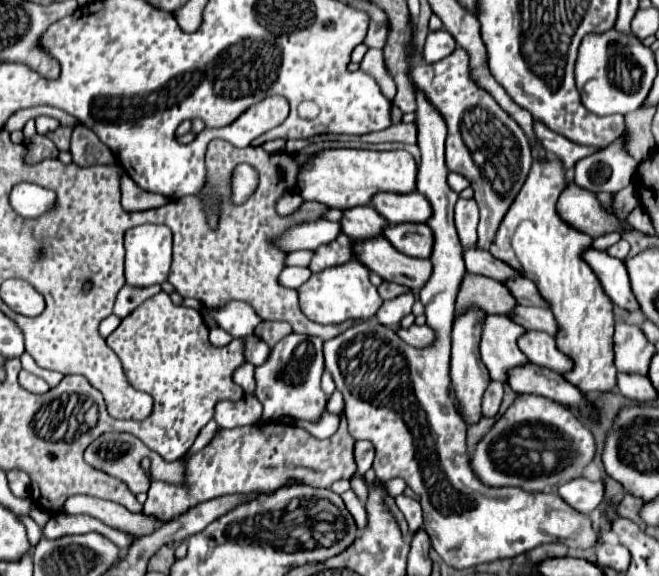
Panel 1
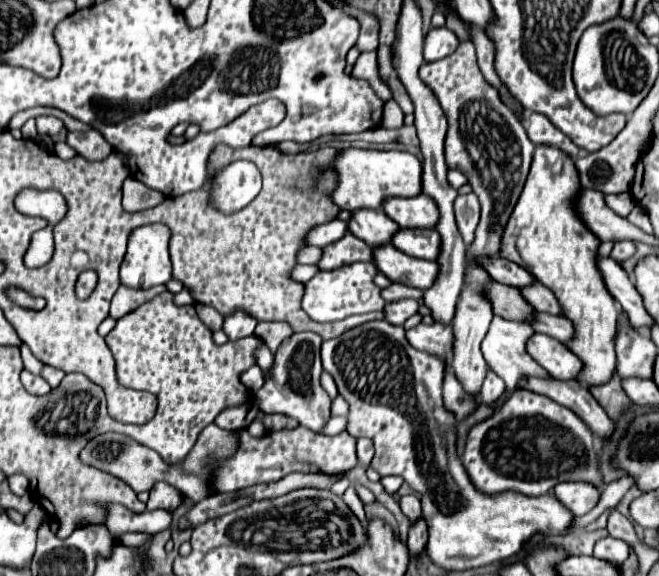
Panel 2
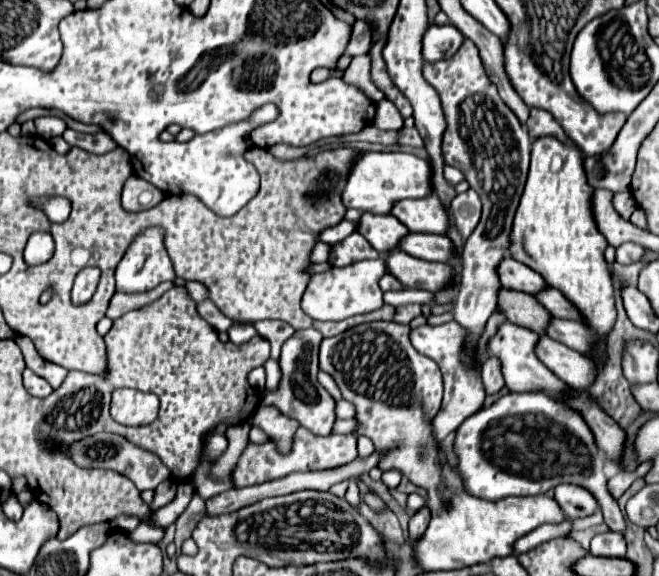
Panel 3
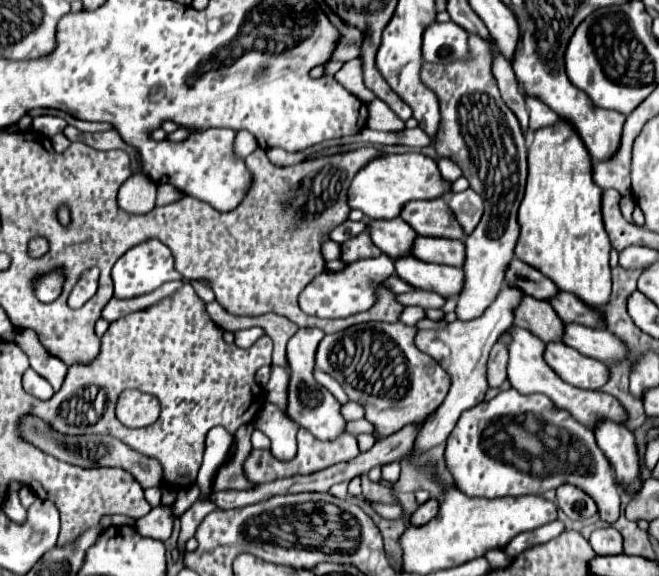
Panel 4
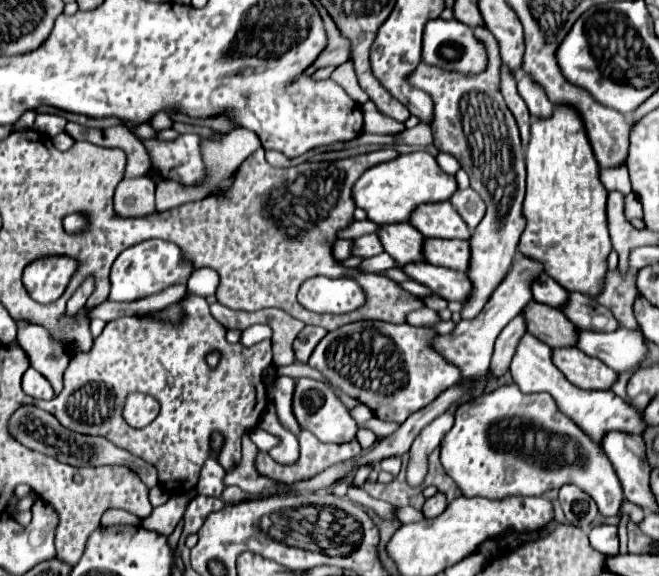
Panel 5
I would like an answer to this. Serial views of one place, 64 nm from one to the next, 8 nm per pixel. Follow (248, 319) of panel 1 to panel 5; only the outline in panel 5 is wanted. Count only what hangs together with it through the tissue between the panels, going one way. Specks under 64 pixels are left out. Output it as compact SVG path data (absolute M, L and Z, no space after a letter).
M254 324L254 326L250 326L250 328L246 328L246 330L242 332L242 340L240 340L240 342L242 342L244 346L252 346L252 344L262 342L262 340L266 340L266 338L272 338L270 326Z

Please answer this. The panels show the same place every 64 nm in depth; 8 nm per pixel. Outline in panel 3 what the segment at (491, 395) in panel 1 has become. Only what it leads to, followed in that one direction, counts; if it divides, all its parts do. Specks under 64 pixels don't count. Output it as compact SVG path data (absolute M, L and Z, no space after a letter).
M488 358L482 364L482 382L486 388L486 394L494 394L504 386L504 378L502 378L502 364L498 362L498 358Z

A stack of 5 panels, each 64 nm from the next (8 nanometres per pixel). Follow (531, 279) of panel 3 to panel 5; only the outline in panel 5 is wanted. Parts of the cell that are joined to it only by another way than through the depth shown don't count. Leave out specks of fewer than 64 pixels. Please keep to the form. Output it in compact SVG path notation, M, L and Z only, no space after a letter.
M546 272L532 284L534 300L540 304L548 304L552 308L562 308L568 302L570 292L566 292L564 286L560 286L554 278L550 278Z

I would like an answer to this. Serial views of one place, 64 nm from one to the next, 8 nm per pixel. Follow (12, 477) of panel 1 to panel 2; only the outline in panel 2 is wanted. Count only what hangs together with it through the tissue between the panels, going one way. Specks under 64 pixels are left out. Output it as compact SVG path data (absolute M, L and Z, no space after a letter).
M14 474L10 476L10 490L18 496L24 496L28 494L28 478L22 476L22 474Z

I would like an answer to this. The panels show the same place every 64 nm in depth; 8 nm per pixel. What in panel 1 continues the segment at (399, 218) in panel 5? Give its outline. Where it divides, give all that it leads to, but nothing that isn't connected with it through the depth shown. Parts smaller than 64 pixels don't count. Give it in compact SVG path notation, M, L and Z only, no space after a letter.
M322 150L318 152L306 168L300 170L298 194L306 200L318 200L328 204L330 208L348 210L354 206L370 206L374 194L378 192L394 192L394 194L410 194L416 190L416 174L418 166L412 154L404 150L396 152L374 152L374 150Z

